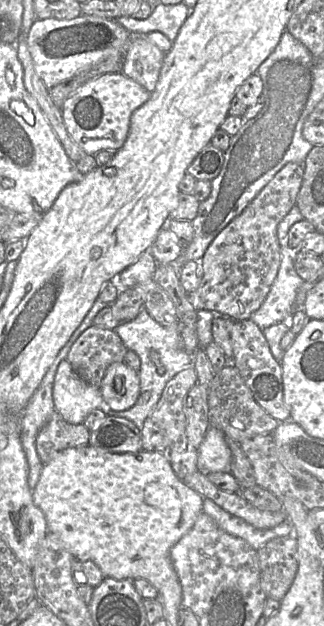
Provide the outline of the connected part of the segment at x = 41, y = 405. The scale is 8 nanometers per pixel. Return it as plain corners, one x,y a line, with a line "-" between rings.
96,300
94,304
92,305
91,309
87,313
87,315
84,317
80,325
77,327
77,329
73,332
67,343
61,348
58,355
54,359
51,366
48,368
47,372
45,373
40,385
32,395
29,403
27,404
25,410
22,413
22,416
20,417
20,432
21,432
21,442
22,446
24,448
26,459
29,466
29,474
28,474
28,484
29,487
33,490
38,483
38,480
41,475
41,471
43,468
43,463
40,460
40,457
36,450
36,437
39,433
39,431
42,429
42,427
49,421
51,415
53,412
55,412
54,403
53,403
53,397
52,397
52,390
53,390
53,384
54,384
54,378
56,375
56,371
58,369
58,366
62,360
65,360
67,357
67,354
72,347
72,345
75,343
77,338
91,325
93,325
93,320
97,313
103,309
106,306
110,306
112,304
106,304
100,300

